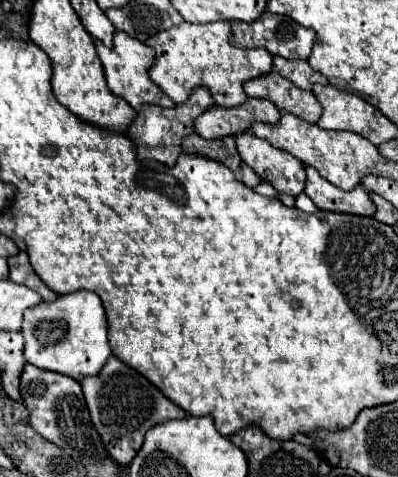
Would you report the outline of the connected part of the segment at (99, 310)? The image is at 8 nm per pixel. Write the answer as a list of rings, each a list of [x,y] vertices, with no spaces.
[[[74,291],[58,295],[52,303],[40,303],[24,311],[22,321],[24,335],[24,357],[28,363],[56,371],[82,381],[84,377],[100,373],[106,359],[112,355],[108,343],[108,325],[102,301],[92,291]]]

